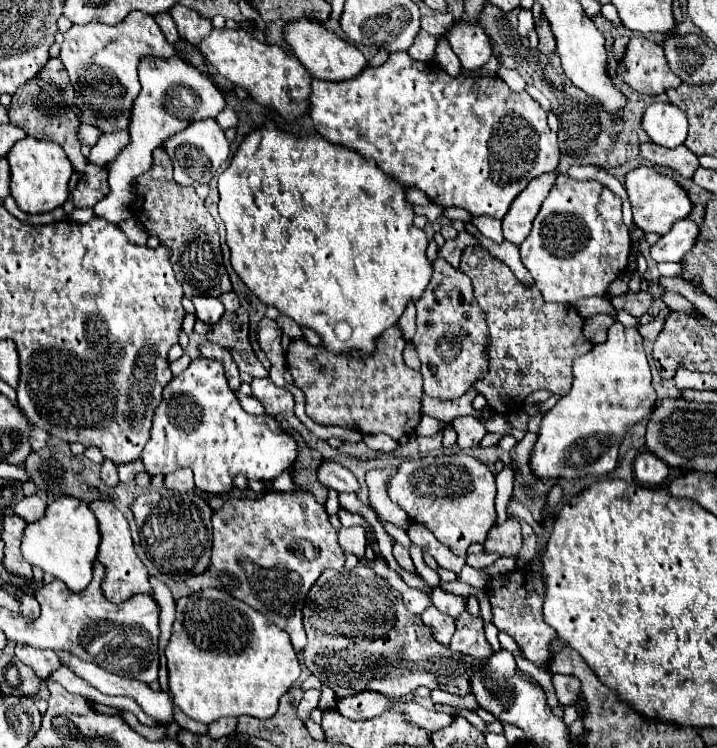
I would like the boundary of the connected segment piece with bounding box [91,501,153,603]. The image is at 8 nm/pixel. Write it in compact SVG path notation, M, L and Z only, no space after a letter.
M93 501L91 509L97 515L97 521L101 527L101 547L99 547L97 559L105 567L105 577L101 583L103 595L111 603L123 603L139 593L153 595L147 567L141 563L141 559L137 557L137 553L133 549L133 539L131 539L131 531L129 531L129 523L127 523L125 515L113 503L105 503L105 501Z

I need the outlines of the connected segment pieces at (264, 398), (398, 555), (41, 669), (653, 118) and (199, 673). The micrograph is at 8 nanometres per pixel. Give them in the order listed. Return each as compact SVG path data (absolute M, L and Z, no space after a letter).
M269 377L253 379L251 389L253 389L253 395L263 403L265 411L273 417L281 415L281 413L291 413L295 407L293 395L285 387L273 385L273 381Z
M395 543L395 547L393 547L393 557L397 559L397 563L399 563L405 571L409 571L409 573L417 573L417 571L415 571L415 565L413 565L413 561L411 561L409 551L407 551L401 543Z
M19 645L19 651L15 651L15 655L19 661L29 665L33 671L37 671L37 675L41 679L51 675L61 665L55 651L51 651L51 649L37 649L37 647L29 647L29 645Z
M653 103L643 117L643 129L661 147L677 147L687 139L687 115L671 103Z
M219 589L191 593L177 601L177 617L165 655L173 703L185 715L205 725L221 717L241 715L269 719L275 715L281 695L285 695L287 689L299 679L299 655L291 645L289 635L253 607Z

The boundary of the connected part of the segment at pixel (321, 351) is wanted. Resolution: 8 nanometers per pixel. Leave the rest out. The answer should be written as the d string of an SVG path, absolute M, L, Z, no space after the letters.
M389 327L379 339L377 339L377 351L373 355L363 353L341 353L335 355L327 351L323 345L313 347L305 339L291 341L289 353L285 357L287 369L293 375L293 383L305 393L305 413L309 419L313 419L319 425L339 425L353 431L359 431L363 435L375 435L385 433L395 441L401 441L409 437L419 419L421 419L421 395L423 395L423 379L419 371L413 371L403 363L403 347L405 339L401 337L399 327Z

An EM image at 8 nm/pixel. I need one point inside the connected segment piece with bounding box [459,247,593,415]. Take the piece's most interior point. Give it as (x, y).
(533, 343)

